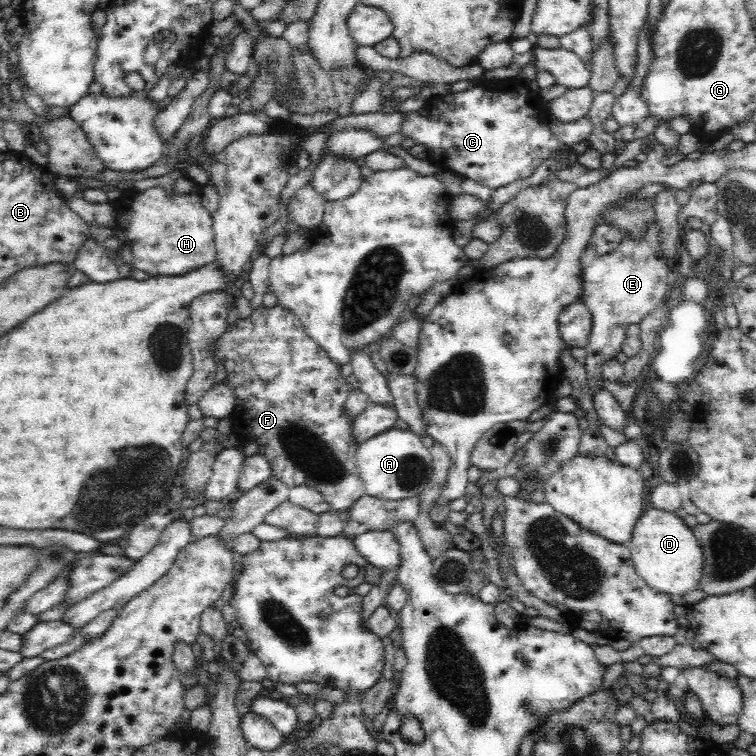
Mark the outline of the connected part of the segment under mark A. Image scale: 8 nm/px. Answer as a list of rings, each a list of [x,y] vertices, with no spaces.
[[[392,428],[361,442],[355,464],[365,495],[382,501],[400,501],[416,497],[426,489],[433,472],[433,457],[428,441],[412,430]]]

